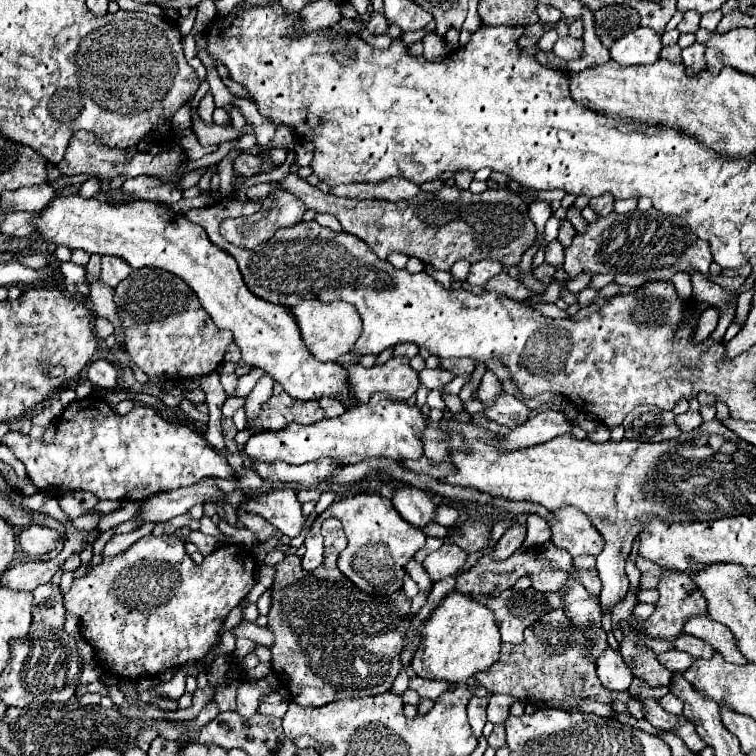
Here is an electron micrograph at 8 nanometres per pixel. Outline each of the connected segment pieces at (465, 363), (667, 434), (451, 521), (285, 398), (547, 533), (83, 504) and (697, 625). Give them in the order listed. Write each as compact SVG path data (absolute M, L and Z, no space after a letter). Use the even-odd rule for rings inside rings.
M453 358L453 360L441 360L439 368L445 368L449 372L453 372L455 376L469 376L475 368L473 368L473 360L465 360L465 358Z
M637 406L633 408L625 420L625 440L637 442L665 442L675 440L681 432L675 428L673 412L665 412L657 406Z
M437 506L437 524L443 524L447 528L453 528L459 524L459 512L451 506Z
M275 384L271 400L263 406L261 414L257 420L249 422L247 428L261 426L265 430L281 430L287 428L289 424L315 424L323 420L325 412L317 402L303 402L303 400L293 400L281 384Z
M529 514L527 517L527 535L521 546L529 549L540 546L551 539L551 530L547 521L537 514Z
M69 492L69 494L63 494L57 498L59 500L59 506L61 510L69 516L69 518L77 518L89 510L95 508L95 504L99 502L99 498L93 494L93 492Z
M697 616L697 618L689 618L683 632L711 644L713 650L719 652L727 662L739 664L739 666L747 664L747 660L741 656L741 650L737 646L735 636L731 634L731 630L727 626L723 626L719 622L713 622L707 616Z

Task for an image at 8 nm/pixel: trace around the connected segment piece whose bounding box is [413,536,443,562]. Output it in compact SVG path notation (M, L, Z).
M427 536L427 542L425 542L425 546L413 556L417 562L423 562L431 552L435 552L437 548L441 548L443 546L443 540L439 540L439 538L431 538L431 536Z

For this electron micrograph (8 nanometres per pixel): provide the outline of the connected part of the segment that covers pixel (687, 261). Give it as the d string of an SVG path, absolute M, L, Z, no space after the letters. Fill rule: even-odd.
M655 208L633 214L617 214L599 216L597 222L589 224L583 236L575 236L573 244L565 248L563 270L569 276L577 276L581 272L587 274L641 274L649 282L669 280L675 272L687 272L689 268L699 270L701 274L709 274L709 264L713 262L709 244L697 238L685 220L677 216L665 216Z

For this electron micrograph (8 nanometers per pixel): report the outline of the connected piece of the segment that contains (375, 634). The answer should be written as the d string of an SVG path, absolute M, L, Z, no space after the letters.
M337 518L323 522L323 536L325 560L321 568L305 572L301 568L301 558L296 554L288 555L283 562L277 564L273 582L273 606L267 616L267 628L275 634L275 644L271 646L273 674L281 678L281 684L289 690L291 700L303 708L317 708L343 698L377 696L391 690L393 680L403 668L401 652L405 648L405 636L415 620L415 614L409 612L411 598L407 598L403 590L383 596L365 594L339 572L335 560L347 546L347 536L343 532L343 524Z

